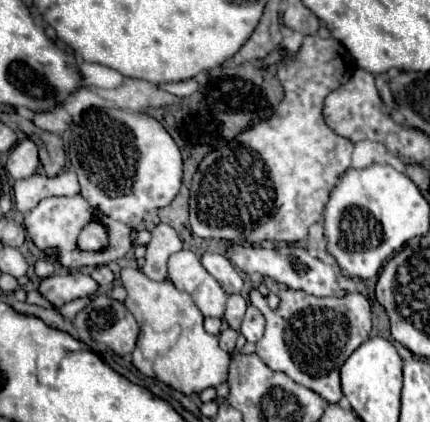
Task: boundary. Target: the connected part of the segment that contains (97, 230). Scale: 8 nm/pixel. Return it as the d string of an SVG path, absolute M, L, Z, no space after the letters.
M90 221L78 235L78 249L102 251L108 247L108 231L100 221Z

